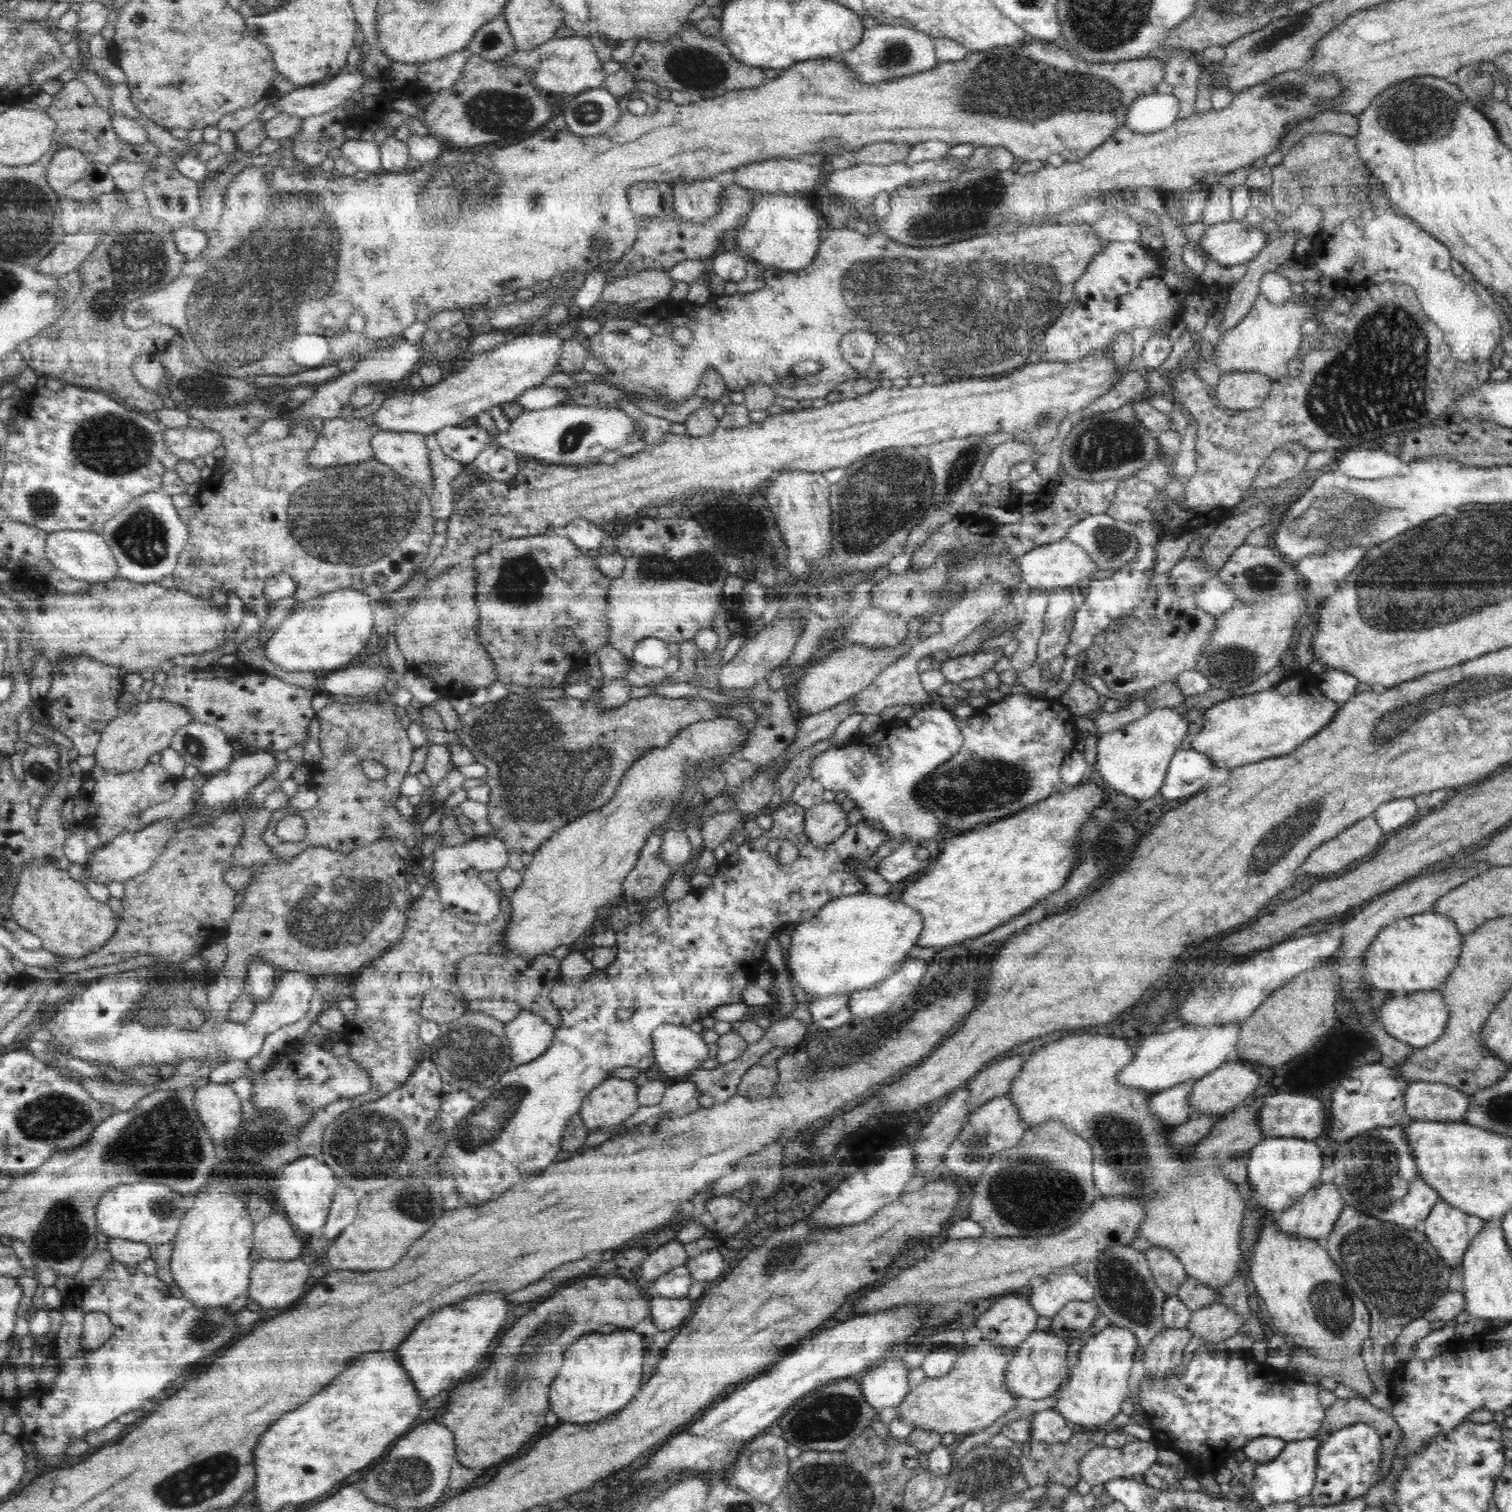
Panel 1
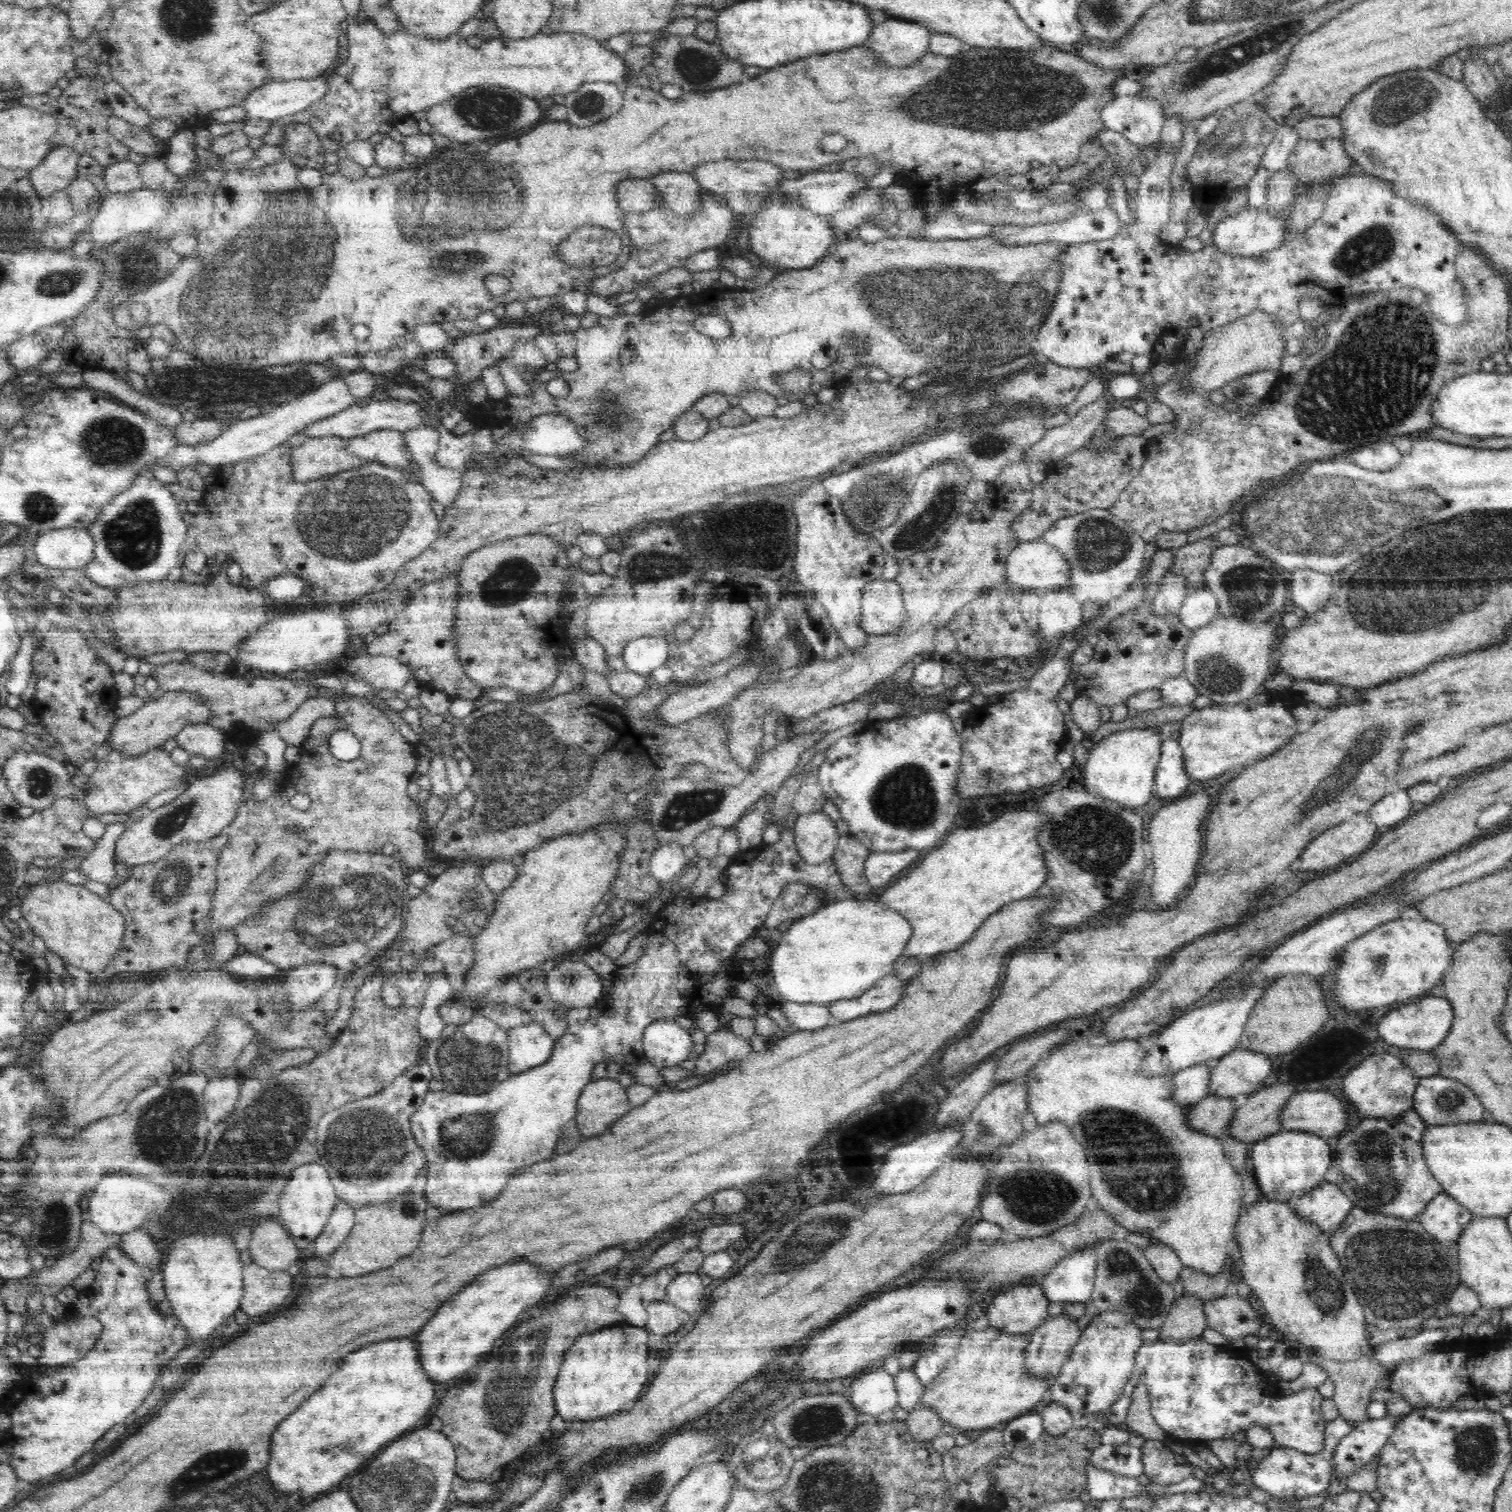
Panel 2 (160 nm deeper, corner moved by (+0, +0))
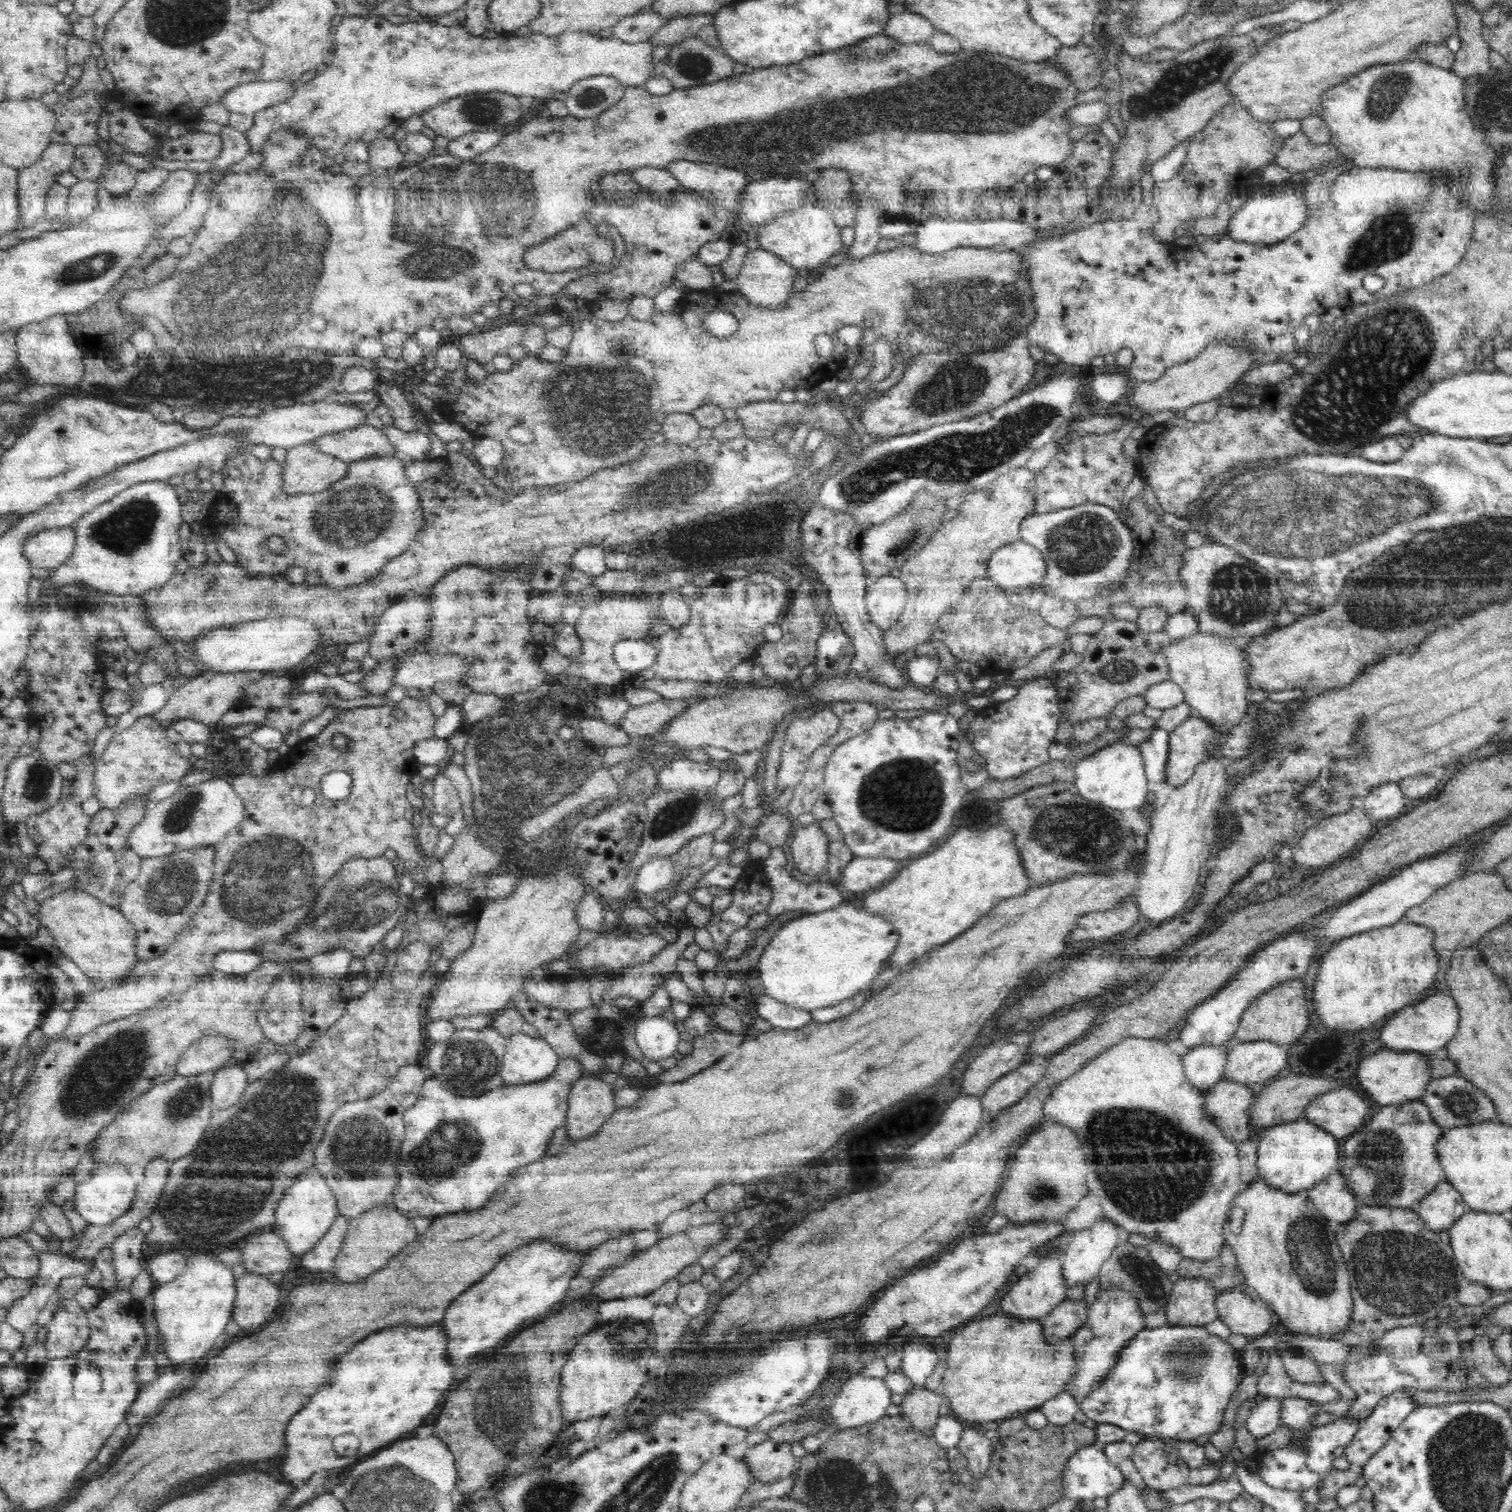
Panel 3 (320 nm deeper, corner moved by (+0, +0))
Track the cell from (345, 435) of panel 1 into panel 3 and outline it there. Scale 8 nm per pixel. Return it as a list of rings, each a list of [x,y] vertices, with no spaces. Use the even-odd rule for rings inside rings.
[[[312,443],[289,448],[283,464],[284,493],[322,493],[346,476],[349,465],[348,461],[320,452]]]

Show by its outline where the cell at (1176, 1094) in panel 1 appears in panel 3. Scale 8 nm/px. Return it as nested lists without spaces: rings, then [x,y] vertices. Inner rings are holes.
[[[1201,1044],[1187,1050],[1183,1055],[1183,1067],[1192,1086],[1206,1092],[1223,1079],[1228,1048],[1226,1045]]]

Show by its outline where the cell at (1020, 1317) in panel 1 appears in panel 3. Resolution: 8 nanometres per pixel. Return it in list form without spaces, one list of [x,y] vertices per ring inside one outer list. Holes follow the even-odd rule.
[[[1058,1247],[1048,1249],[1040,1258],[1034,1270],[1020,1277],[1003,1296],[1002,1308],[998,1310],[1004,1315],[1010,1315],[1022,1320],[1039,1320],[1041,1316],[1052,1312],[1064,1299],[1066,1299],[1066,1281],[1062,1275],[1062,1251]]]

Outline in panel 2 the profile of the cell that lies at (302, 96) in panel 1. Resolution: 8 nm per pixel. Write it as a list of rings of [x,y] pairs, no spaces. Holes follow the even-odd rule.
[[[326,76],[310,79],[272,81],[264,87],[252,89],[241,106],[249,118],[276,120],[305,111],[326,91]]]

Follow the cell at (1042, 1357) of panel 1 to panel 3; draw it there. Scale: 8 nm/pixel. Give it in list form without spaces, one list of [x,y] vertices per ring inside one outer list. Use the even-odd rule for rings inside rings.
[[[1064,1299],[1052,1309],[1052,1312],[1039,1318],[1044,1329],[1044,1337],[1050,1343],[1061,1338],[1072,1337],[1080,1327],[1084,1326],[1088,1309],[1084,1299],[1077,1301]]]

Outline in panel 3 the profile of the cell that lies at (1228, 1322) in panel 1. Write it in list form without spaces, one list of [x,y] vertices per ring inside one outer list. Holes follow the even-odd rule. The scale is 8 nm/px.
[[[1228,1289],[1216,1297],[1218,1318],[1234,1334],[1250,1338],[1267,1335],[1278,1329],[1270,1308],[1262,1301],[1242,1289]]]

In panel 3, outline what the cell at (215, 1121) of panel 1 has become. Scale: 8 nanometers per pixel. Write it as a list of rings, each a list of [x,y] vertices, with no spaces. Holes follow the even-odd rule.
[[[230,1064],[216,1070],[211,1084],[211,1102],[215,1110],[231,1107],[238,1103],[250,1083],[244,1067]]]

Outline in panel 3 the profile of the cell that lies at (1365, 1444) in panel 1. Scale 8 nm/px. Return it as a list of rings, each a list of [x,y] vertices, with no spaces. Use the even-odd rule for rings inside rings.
[[[1400,1389],[1384,1396],[1359,1424],[1359,1430],[1345,1449],[1352,1466],[1363,1467],[1384,1447],[1392,1433],[1418,1407],[1412,1399],[1414,1389]]]

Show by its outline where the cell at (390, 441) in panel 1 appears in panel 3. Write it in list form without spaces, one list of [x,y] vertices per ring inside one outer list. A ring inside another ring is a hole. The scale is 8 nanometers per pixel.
[[[371,425],[357,426],[342,432],[325,434],[311,442],[324,454],[350,463],[374,455],[396,455],[384,433]]]

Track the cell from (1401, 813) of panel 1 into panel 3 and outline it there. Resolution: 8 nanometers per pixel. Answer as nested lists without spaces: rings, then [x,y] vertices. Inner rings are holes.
[[[1388,782],[1388,784],[1382,784],[1382,786],[1374,788],[1364,798],[1364,806],[1362,808],[1374,820],[1392,820],[1392,818],[1397,818],[1406,812],[1409,809],[1409,805],[1408,798],[1405,794],[1402,794],[1398,784],[1396,782]]]

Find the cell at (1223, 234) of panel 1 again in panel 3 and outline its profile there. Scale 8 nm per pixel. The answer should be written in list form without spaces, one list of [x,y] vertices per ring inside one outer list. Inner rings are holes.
[[[1294,179],[1283,189],[1269,187],[1263,192],[1248,195],[1242,206],[1231,216],[1225,234],[1234,240],[1262,245],[1271,245],[1288,238],[1300,230],[1310,216],[1310,208],[1300,192],[1301,184]]]

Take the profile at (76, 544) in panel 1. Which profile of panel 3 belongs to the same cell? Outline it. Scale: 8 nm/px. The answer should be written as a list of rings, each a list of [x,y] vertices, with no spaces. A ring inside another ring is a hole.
[[[71,527],[37,532],[24,544],[24,557],[34,568],[55,569],[72,556],[76,546]]]

